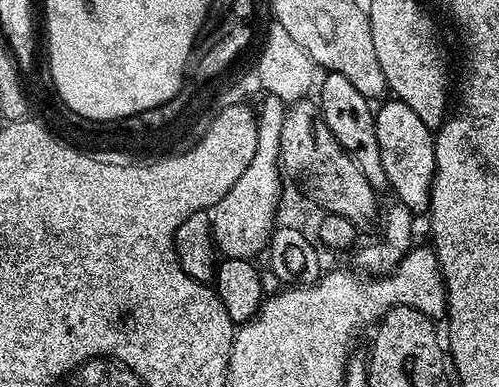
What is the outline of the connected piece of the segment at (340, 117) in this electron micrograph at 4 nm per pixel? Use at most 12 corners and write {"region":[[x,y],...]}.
{"region":[[328,72],[317,101],[329,132],[386,191],[372,103]]}

